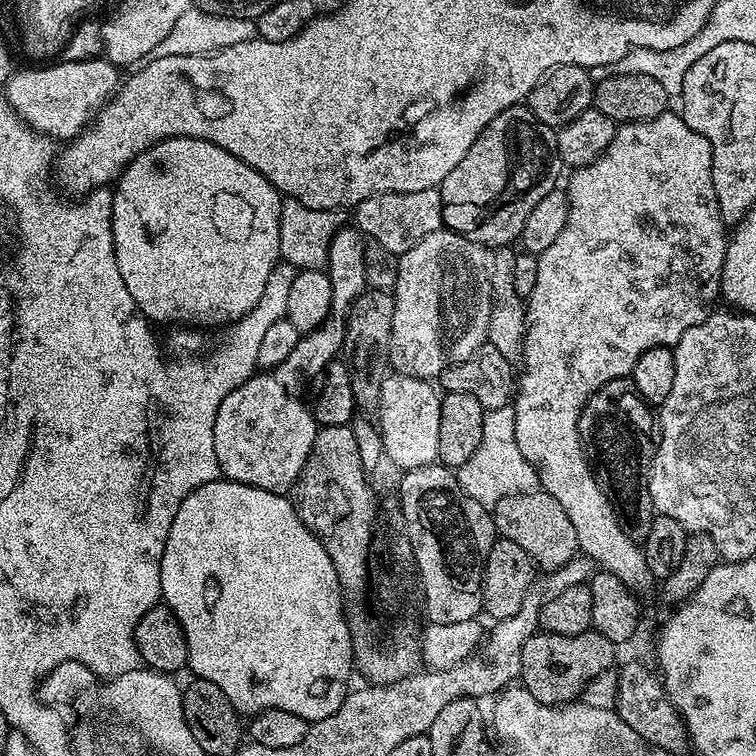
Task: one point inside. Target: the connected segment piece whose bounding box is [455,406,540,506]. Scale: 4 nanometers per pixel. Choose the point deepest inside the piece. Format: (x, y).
(498, 468)

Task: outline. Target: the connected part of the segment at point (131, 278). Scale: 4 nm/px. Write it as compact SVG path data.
M169 138L153 148L147 148L128 164L127 170L115 181L112 194L112 237L114 238L114 254L118 262L118 274L122 274L122 282L126 282L126 290L130 290L130 298L134 298L136 308L149 321L171 326L187 326L197 330L204 328L220 328L223 324L235 325L254 306L258 306L258 298L262 298L262 290L266 290L266 282L276 269L281 259L279 252L279 224L282 197L261 172L246 166L234 154L222 150L222 146L214 146L214 142L206 142L198 138Z

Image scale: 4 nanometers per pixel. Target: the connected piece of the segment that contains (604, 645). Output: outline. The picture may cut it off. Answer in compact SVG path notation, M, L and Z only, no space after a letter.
M540 630L529 638L526 646L522 646L518 680L523 688L534 694L534 698L538 698L538 702L560 706L575 701L591 680L609 671L617 663L616 652L617 645L595 630L582 634L554 634Z

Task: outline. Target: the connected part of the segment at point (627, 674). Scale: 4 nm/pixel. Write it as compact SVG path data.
M632 660L629 664L621 663L616 678L616 707L615 712L646 742L666 750L670 754L688 752L690 741L688 730L677 708L668 700L668 693L664 691L663 679L655 671L652 672L644 664Z

